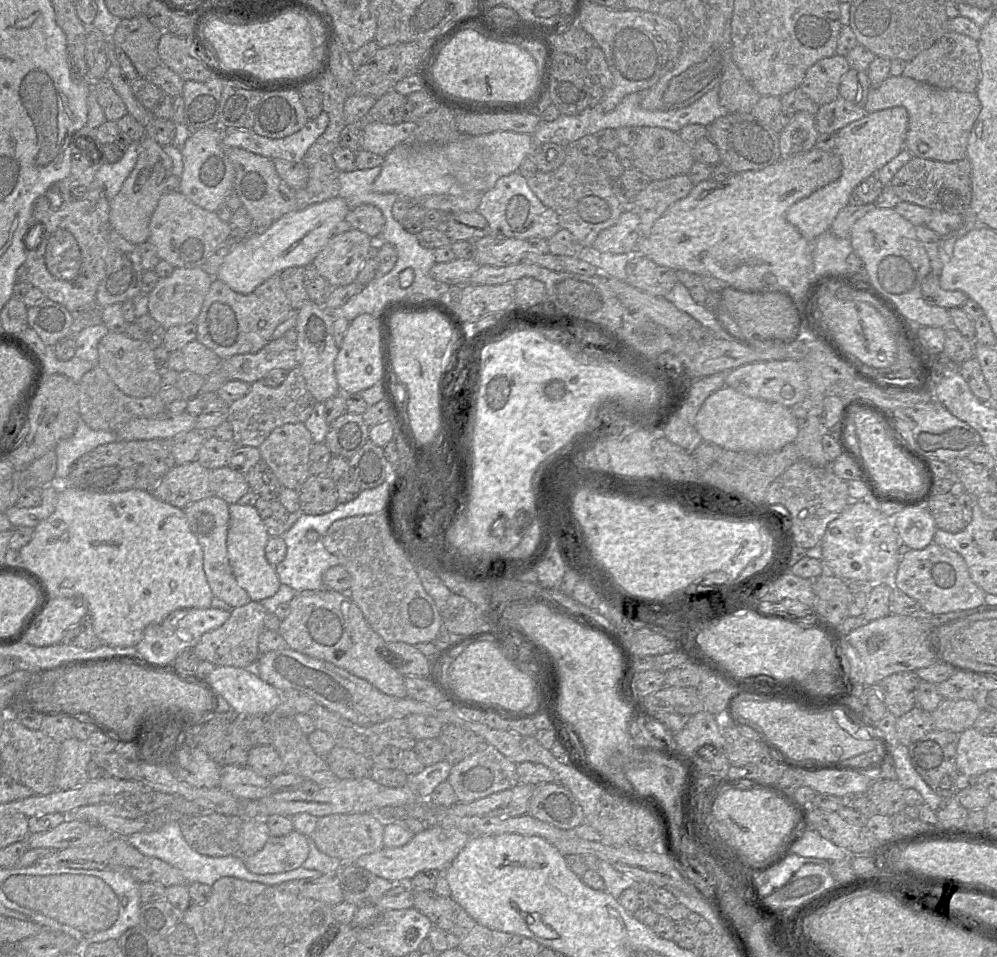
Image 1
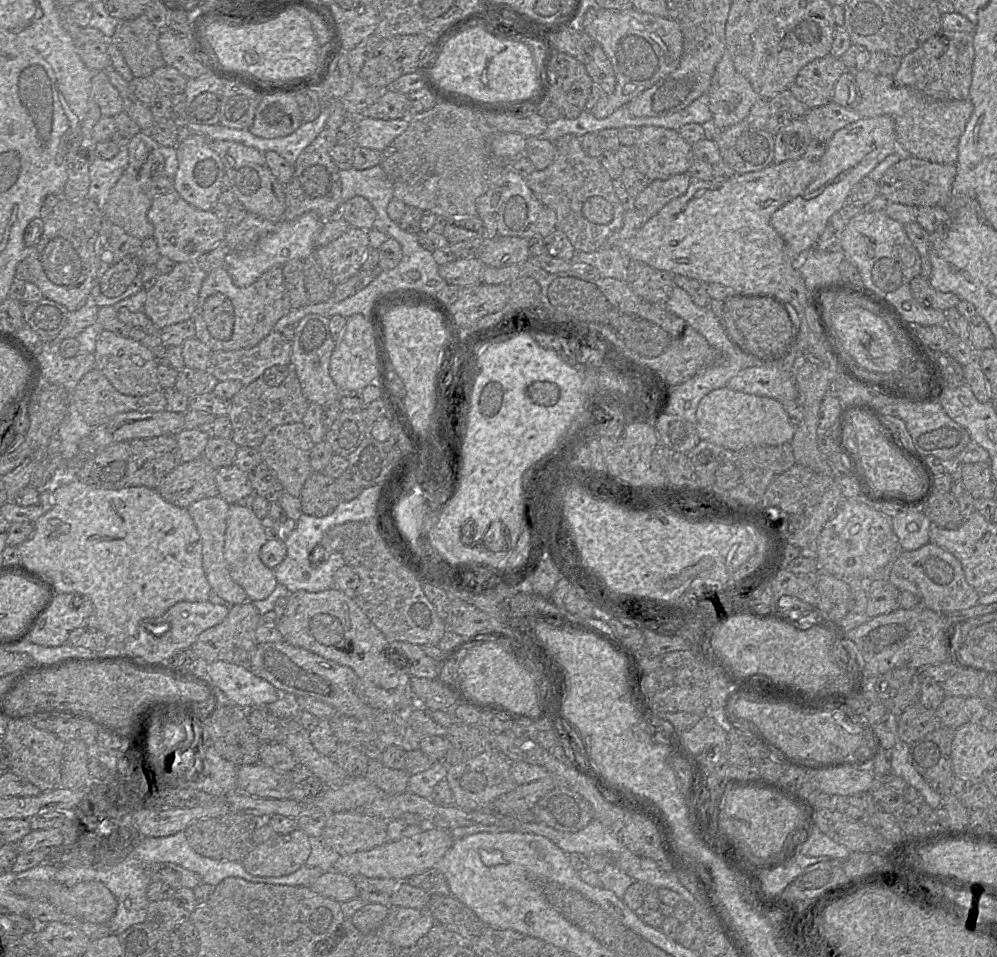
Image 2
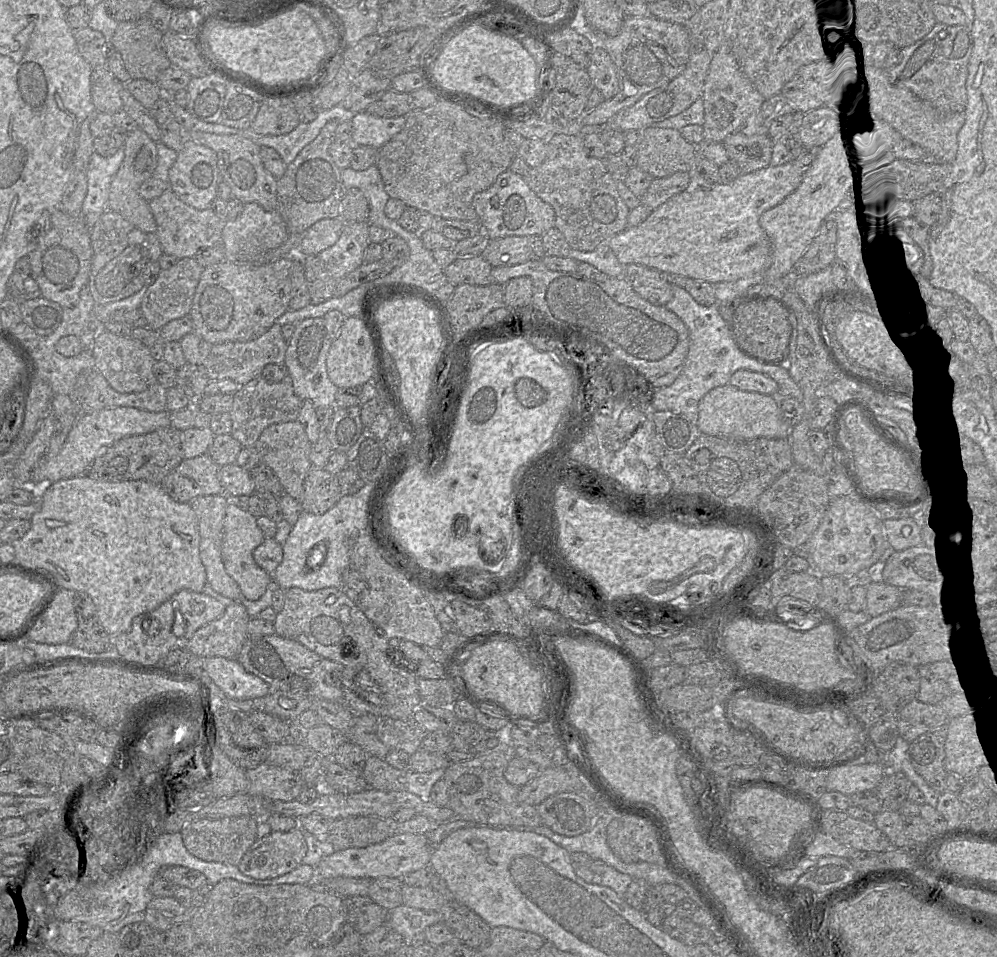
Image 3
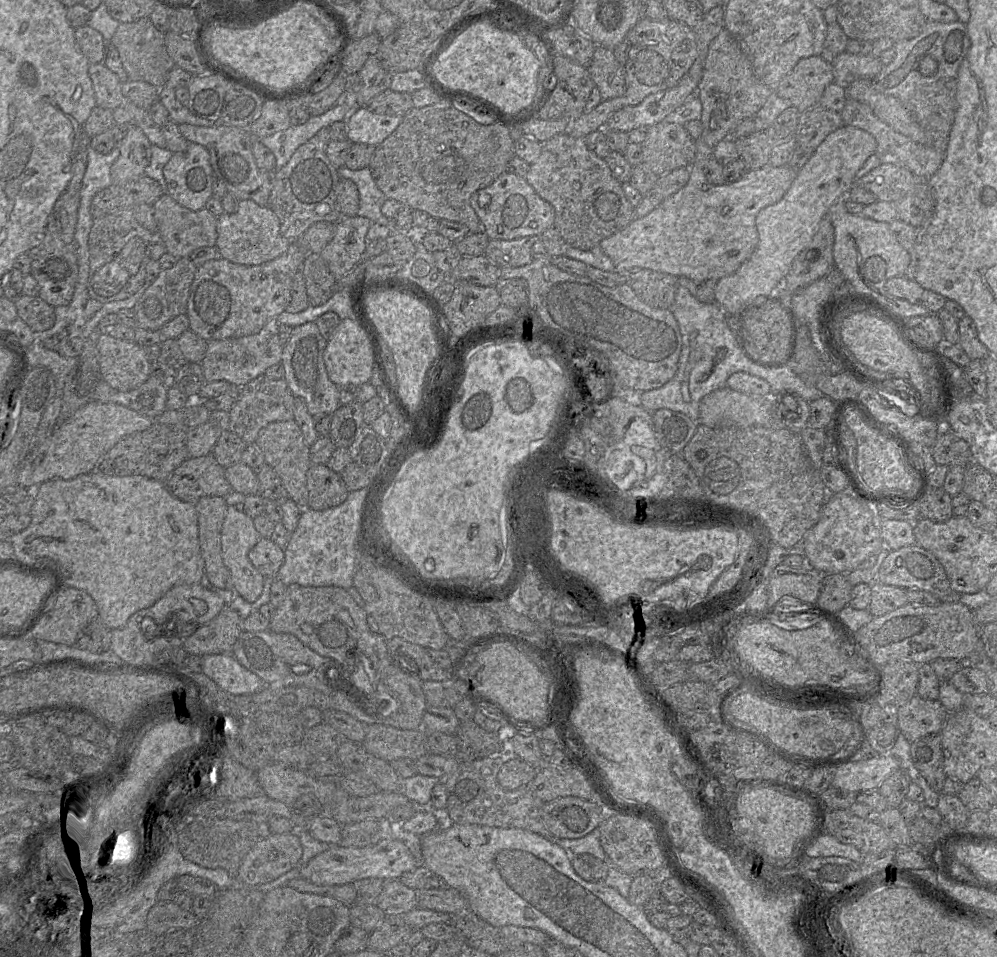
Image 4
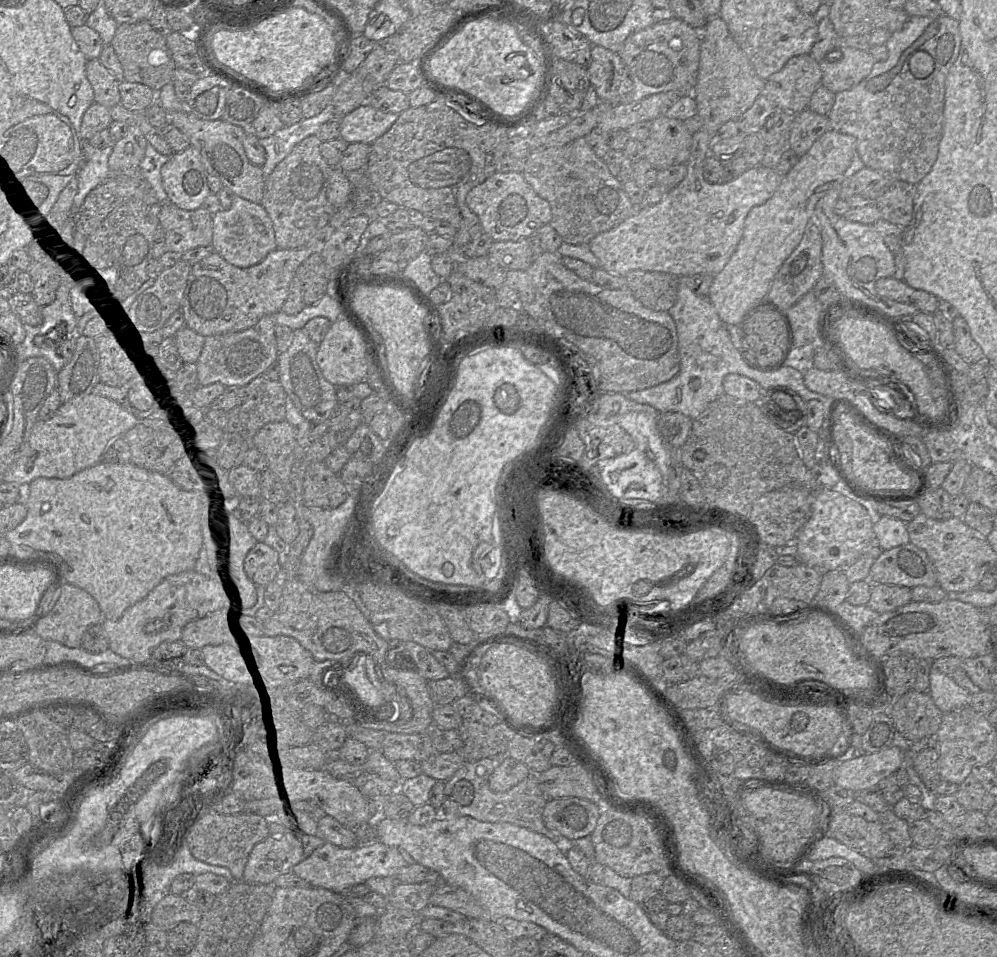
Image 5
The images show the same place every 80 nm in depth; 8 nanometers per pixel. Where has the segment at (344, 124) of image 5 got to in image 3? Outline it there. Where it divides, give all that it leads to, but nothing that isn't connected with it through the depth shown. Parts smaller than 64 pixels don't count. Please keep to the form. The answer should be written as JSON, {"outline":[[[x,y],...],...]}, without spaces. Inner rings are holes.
{"outline":[[[360,111],[350,121],[354,144],[380,149],[403,129],[405,116],[382,118]]]}

